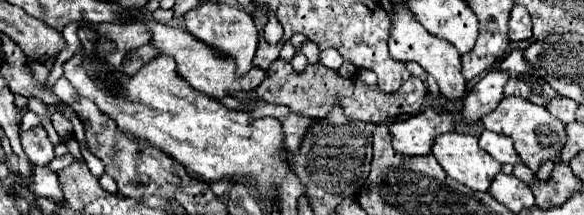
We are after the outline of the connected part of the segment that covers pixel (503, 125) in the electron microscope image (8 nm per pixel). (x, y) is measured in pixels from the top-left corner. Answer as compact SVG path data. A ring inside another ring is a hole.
M505 97L497 109L489 115L483 117L483 125L485 129L489 131L495 131L495 133L503 133L507 137L513 139L515 143L515 149L521 157L521 161L533 169L535 173L539 171L539 167L545 163L545 161L553 161L557 163L559 161L559 153L561 153L561 147L565 145L565 123L561 123L557 117L549 115L549 111L545 111L545 107L541 105L535 105L535 103L529 103L527 99L521 99L521 97Z

